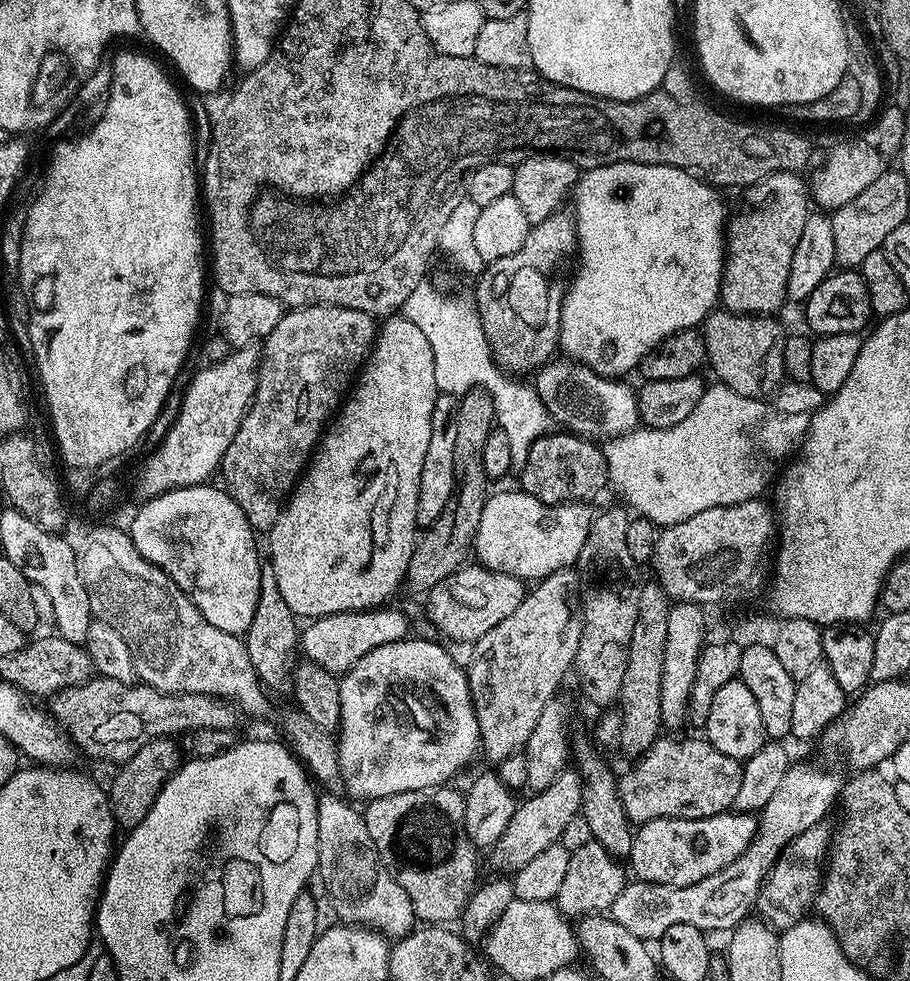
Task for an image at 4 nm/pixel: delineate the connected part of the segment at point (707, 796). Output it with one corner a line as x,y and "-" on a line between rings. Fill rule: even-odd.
668,734
666,738
657,738
644,753
635,757
633,764
636,765
625,776
619,777
620,801
633,825
639,826
654,818
710,818
720,812
729,811
734,797
738,795
738,785
742,783
744,769
741,761
730,758
730,754
722,754
722,750
714,750
714,746
707,739
675,740
672,736
675,735

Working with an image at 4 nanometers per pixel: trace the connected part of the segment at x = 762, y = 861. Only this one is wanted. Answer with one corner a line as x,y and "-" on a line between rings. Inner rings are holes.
793,763
786,770
786,778
782,778
782,783
778,785
778,791
766,802
766,806
758,813
758,823
756,833
746,846
746,850
734,862
730,862
718,874
710,874
710,878
702,878
702,882
694,882
694,886
662,886
654,882
633,879
625,883
622,894
614,898
610,915
618,922
618,926
626,926
630,934
634,934
639,940
645,942
656,942
670,926
698,926
706,934
712,932
724,932
738,927
742,921
749,919
753,911
756,896
760,893
760,886
768,877
768,871
776,865
776,859
782,854
782,850
791,840
798,838
810,826
821,823
825,819
824,815
832,808
832,803
837,803
841,797
842,789
846,783
845,777
839,776
836,772
831,772
828,768
819,768
816,764
796,764

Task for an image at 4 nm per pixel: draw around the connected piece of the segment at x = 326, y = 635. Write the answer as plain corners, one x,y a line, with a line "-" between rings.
381,606
363,612
339,612
329,616
318,616
311,621
308,629
303,629
298,644
309,661
322,666
333,674
349,672
370,650
386,646
390,642
409,639
408,620
396,608

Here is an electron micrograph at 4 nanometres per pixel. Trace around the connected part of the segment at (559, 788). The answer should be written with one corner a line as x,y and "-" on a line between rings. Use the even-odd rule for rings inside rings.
565,770
554,778
554,786
546,786
546,790
532,792
529,800
521,799
514,810
514,818
510,818
510,826
506,826
502,838
490,849
492,864
500,874
515,874
526,866
526,862
538,858
542,850
561,839
560,835
572,824
572,819
580,816
580,803
584,797
584,785
579,771

